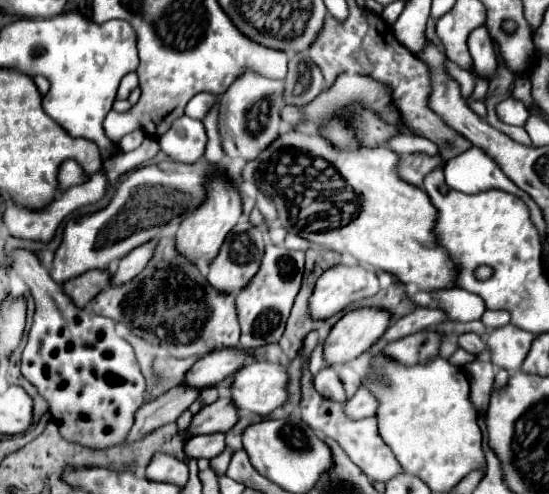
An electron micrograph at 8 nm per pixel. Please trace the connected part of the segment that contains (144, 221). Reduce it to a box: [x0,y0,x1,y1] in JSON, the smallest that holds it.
[51,161,211,283]

